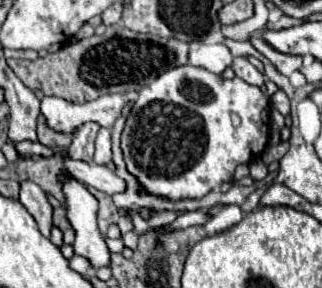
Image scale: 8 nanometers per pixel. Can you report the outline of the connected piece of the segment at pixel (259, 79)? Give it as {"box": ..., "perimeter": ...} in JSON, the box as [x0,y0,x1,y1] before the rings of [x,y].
{"box":[231,57,265,87],"perimeter":[[[235,57],[231,69],[235,71],[237,77],[241,77],[243,81],[247,81],[249,85],[263,87],[263,83],[265,83],[265,77],[263,77],[263,75],[261,75],[261,73],[259,73],[259,71],[245,59],[245,57]]]}

